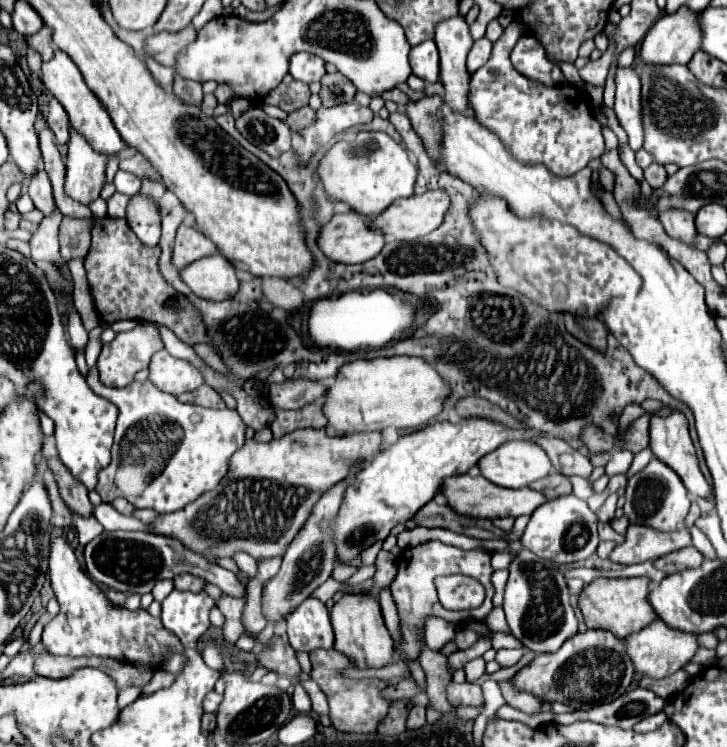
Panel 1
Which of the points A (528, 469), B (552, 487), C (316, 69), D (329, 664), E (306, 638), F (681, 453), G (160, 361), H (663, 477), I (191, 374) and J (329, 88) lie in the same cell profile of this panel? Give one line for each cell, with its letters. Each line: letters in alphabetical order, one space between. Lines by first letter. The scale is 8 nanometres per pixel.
A
B
C
D
E
F
G I
H
J

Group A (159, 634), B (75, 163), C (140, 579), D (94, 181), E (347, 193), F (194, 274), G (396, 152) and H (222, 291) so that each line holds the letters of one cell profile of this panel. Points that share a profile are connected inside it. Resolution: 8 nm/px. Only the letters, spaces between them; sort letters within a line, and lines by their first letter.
A
B D
C
E G
F H

